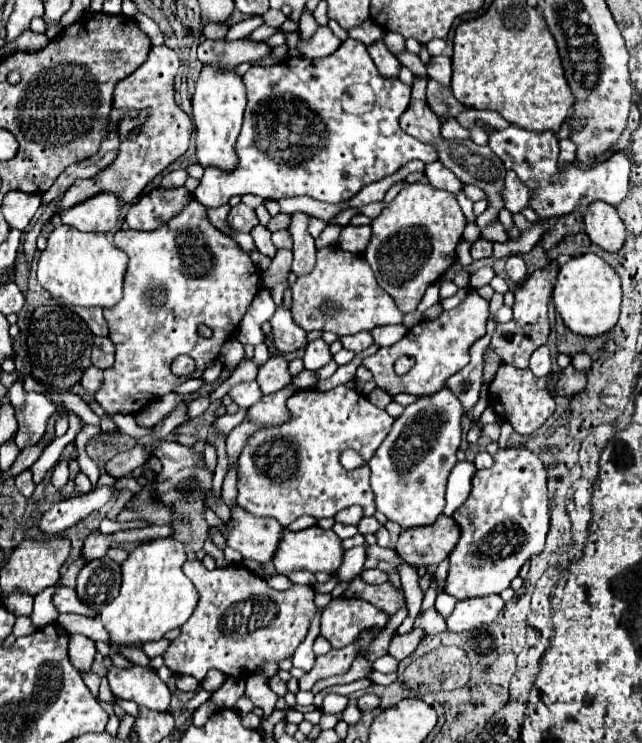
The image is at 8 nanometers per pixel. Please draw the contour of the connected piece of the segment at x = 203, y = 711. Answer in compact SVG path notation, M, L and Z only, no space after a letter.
M209 700L209 702L203 702L203 704L195 710L195 714L193 714L193 724L195 724L195 726L203 726L203 724L207 722L207 718L209 718L215 710L217 710L217 704L213 704L211 700Z

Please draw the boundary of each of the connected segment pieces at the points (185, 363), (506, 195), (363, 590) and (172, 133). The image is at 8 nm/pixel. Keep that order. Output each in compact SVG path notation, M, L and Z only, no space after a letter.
M179 356L175 362L173 362L173 372L177 374L177 376L189 376L193 370L195 370L195 362L191 360L191 358L187 358L187 356Z
M507 172L505 176L505 188L503 188L503 204L509 212L521 212L527 206L529 200L529 190L527 186L523 186L523 182L519 182L519 178L515 178L515 172Z
M359 576L349 584L349 590L345 592L347 598L361 598L377 606L379 610L393 616L399 606L405 606L405 596L401 590L395 590L389 582L385 584L365 584Z
M157 46L157 48L151 48L145 64L141 64L131 76L117 82L115 94L113 94L113 108L123 110L123 112L145 110L147 118L141 124L141 130L137 136L121 140L119 154L111 166L99 170L93 178L75 180L69 186L69 190L63 194L63 198L59 200L55 208L57 216L61 216L63 210L69 210L71 206L81 204L101 192L111 192L119 198L121 204L129 204L141 194L141 190L159 172L163 172L173 160L185 154L189 146L193 122L173 100L173 80L175 80L177 70L179 70L179 56L167 46Z

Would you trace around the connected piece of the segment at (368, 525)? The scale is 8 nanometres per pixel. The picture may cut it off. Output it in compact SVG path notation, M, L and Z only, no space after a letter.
M365 516L365 518L361 518L361 522L359 522L359 532L361 532L361 534L367 534L367 532L375 534L381 526L383 526L383 524L377 522L373 516L369 516L369 518Z

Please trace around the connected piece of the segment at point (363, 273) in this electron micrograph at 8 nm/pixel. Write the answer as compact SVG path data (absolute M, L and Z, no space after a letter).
M327 246L317 252L317 264L311 274L297 278L291 286L293 292L293 320L301 322L305 332L335 332L337 336L373 330L385 324L401 324L403 312L395 306L393 298L375 282L367 260L361 254L345 252L337 246Z

